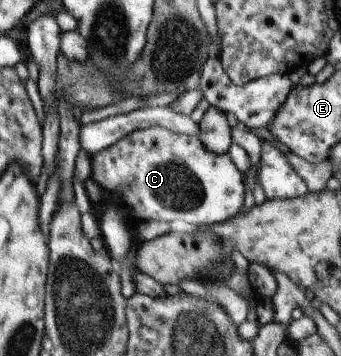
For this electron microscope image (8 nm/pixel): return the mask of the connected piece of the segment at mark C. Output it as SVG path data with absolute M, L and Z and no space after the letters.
M161 126L132 131L117 143L92 156L92 178L102 187L105 195L112 195L117 201L121 197L123 203L129 201L127 205L121 206L129 209L129 215L135 222L170 223L181 219L189 225L197 225L198 228L222 222L243 209L246 190L243 176L233 164L228 152L214 154L207 151L198 136L185 135Z

